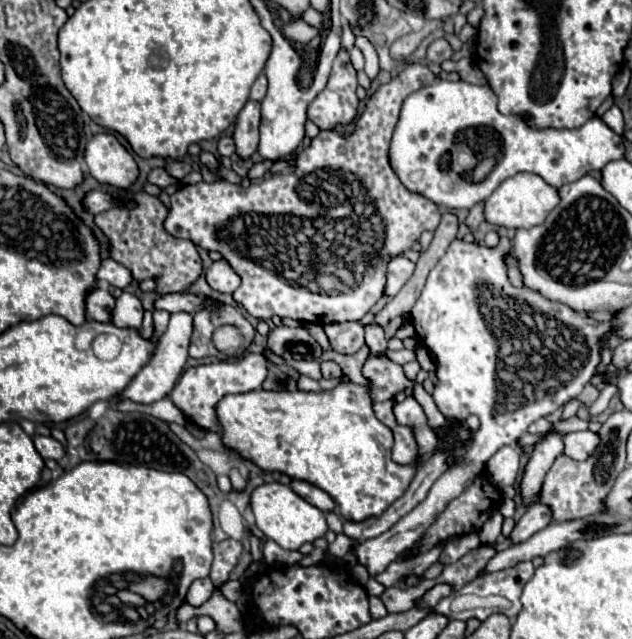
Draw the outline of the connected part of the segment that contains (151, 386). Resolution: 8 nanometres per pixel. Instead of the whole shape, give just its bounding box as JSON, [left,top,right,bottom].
[121,312,193,404]

